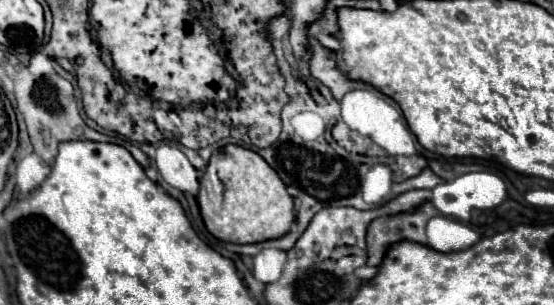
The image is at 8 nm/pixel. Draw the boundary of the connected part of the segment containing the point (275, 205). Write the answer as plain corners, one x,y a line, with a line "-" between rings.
227,144
213,152
200,178
197,202
207,230
225,242
251,244
281,238
289,232
295,210
293,198
279,174
253,150

